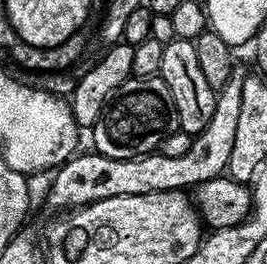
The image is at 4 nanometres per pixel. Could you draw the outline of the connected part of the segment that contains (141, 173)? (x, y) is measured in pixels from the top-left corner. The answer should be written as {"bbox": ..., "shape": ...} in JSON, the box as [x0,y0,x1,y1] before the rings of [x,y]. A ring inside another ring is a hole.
{"bbox":[48,144,230,211],"shape":[[[190,144],[184,156],[166,156],[159,152],[143,154],[140,158],[114,160],[95,152],[77,153],[69,157],[63,166],[51,175],[52,187],[48,190],[48,202],[57,206],[57,211],[87,206],[110,196],[145,194],[167,190],[187,191],[211,178],[221,177],[228,169],[230,154],[196,154],[196,146]]]}

